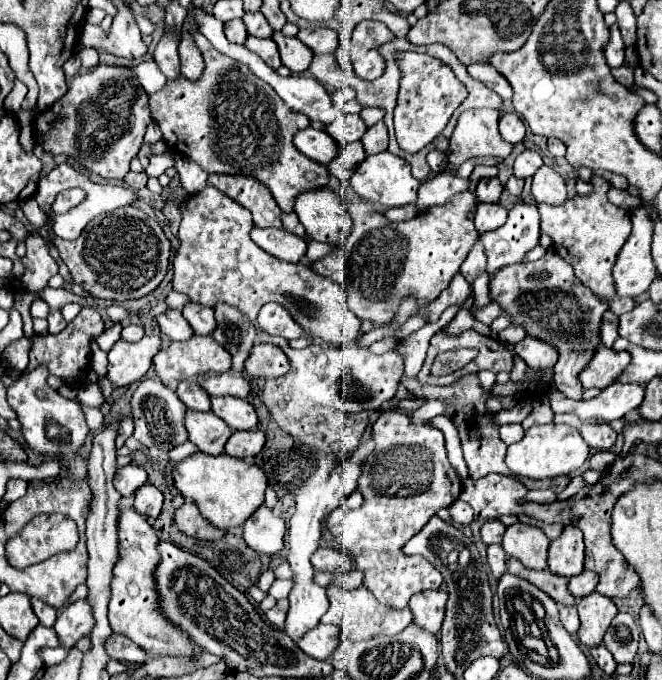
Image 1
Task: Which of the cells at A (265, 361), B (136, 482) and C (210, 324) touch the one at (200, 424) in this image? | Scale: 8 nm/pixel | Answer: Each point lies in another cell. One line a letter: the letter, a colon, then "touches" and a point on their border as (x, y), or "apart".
A: apart
B: apart
C: apart

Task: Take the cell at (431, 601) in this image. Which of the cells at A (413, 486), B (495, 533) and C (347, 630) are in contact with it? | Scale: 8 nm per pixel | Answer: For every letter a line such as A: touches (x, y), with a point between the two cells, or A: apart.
A: touches (421, 591)
B: apart
C: touches (411, 613)

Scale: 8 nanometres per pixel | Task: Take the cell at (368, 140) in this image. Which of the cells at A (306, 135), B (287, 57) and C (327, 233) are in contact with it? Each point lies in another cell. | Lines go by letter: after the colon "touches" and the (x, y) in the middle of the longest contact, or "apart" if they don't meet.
A: apart
B: apart
C: apart

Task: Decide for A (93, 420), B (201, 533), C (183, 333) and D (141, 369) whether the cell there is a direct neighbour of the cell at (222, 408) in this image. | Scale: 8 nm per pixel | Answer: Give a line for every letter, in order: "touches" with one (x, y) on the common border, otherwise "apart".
A: apart
B: apart
C: apart
D: apart

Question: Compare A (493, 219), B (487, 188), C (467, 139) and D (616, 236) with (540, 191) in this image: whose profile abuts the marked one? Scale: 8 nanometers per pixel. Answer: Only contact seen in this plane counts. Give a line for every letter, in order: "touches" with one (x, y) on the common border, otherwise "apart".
A: apart
B: apart
C: apart
D: touches (553, 204)

